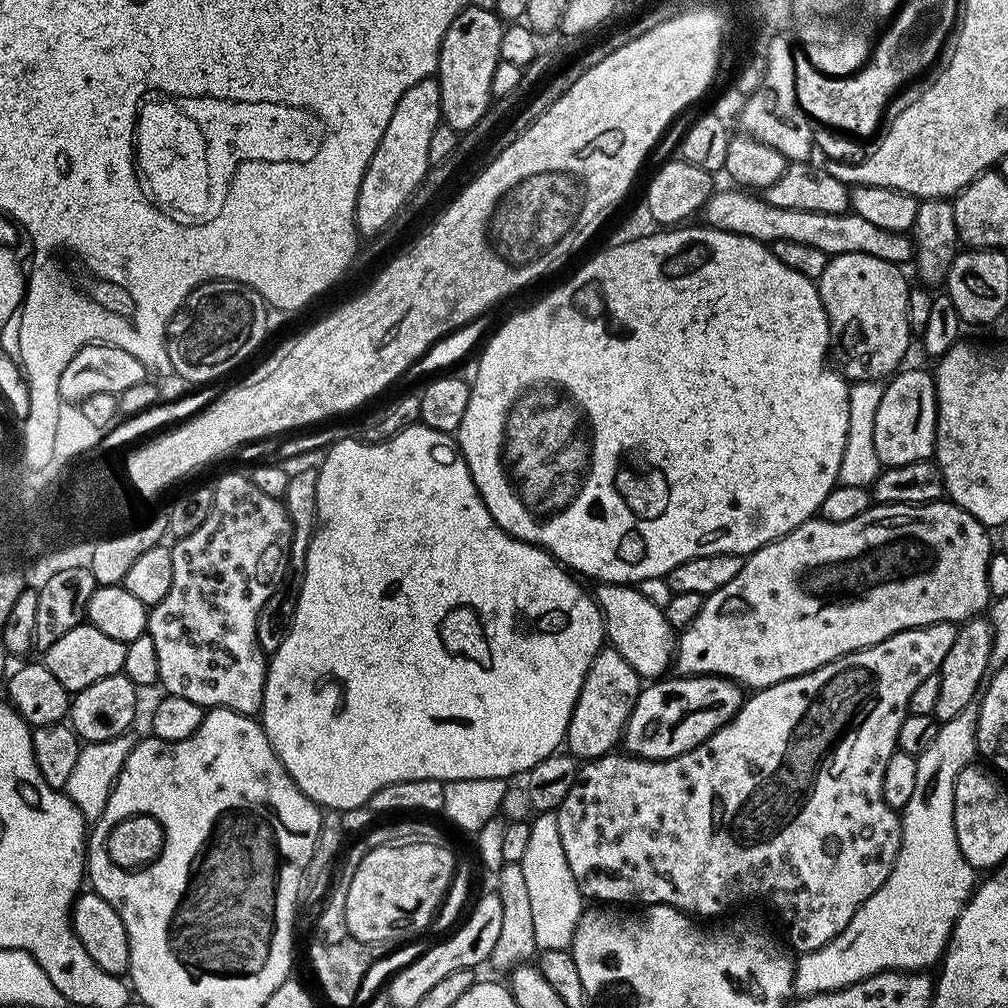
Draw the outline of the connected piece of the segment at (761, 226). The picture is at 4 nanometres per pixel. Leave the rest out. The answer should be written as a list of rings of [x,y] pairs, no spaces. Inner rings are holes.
[[[736,186],[722,187],[712,193],[702,209],[703,223],[710,228],[726,230],[734,234],[749,236],[755,240],[771,242],[773,240],[789,240],[800,242],[822,250],[831,258],[842,254],[870,254],[874,258],[882,258],[891,264],[907,265],[914,256],[914,240],[903,232],[882,230],[882,226],[874,226],[874,222],[866,222],[866,218],[852,211],[818,214],[810,210],[790,210],[770,206],[767,200],[748,190]]]

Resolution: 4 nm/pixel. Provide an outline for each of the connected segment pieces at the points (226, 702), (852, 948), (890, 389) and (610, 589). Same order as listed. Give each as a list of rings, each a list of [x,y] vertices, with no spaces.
[[[228,472],[217,484],[214,484],[212,497],[212,509],[206,514],[206,522],[198,526],[190,534],[179,537],[171,545],[172,561],[174,562],[174,579],[170,582],[170,590],[166,592],[166,598],[158,602],[148,613],[147,636],[154,638],[154,650],[158,650],[158,670],[160,671],[159,683],[164,684],[164,692],[169,696],[186,698],[205,710],[213,708],[229,708],[235,712],[241,712],[244,716],[255,717],[264,707],[264,691],[266,690],[266,678],[268,677],[268,663],[266,652],[260,649],[260,636],[256,631],[260,628],[260,611],[268,604],[268,599],[280,588],[284,575],[288,572],[288,551],[292,548],[292,519],[288,516],[288,510],[284,507],[283,499],[276,499],[262,490],[252,481],[251,475],[240,472]]]
[[[975,703],[966,706],[958,718],[950,718],[950,722],[940,724],[936,736],[926,746],[926,750],[916,757],[918,779],[914,786],[914,795],[902,809],[900,816],[900,849],[896,852],[896,860],[892,863],[886,882],[850,918],[846,930],[842,930],[826,946],[813,952],[805,952],[794,964],[794,988],[801,997],[813,996],[816,992],[833,992],[851,984],[862,982],[879,972],[898,972],[901,970],[924,970],[934,960],[943,957],[956,920],[968,904],[977,887],[977,869],[966,862],[962,850],[958,846],[958,838],[954,830],[954,782],[963,768],[977,759],[976,751],[976,713]]]
[[[907,368],[897,371],[884,384],[882,402],[878,402],[878,415],[874,418],[874,450],[878,450],[881,465],[889,468],[932,460],[936,450],[936,382],[933,373]]]
[[[601,583],[597,588],[600,589],[595,589],[594,595],[600,611],[604,613],[606,636],[611,647],[645,681],[661,679],[671,664],[673,667],[678,652],[678,636],[668,621],[667,611],[647,600],[636,586]]]

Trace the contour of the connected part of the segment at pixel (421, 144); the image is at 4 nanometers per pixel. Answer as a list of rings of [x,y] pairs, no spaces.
[[[436,78],[414,82],[414,86],[410,86],[402,98],[398,98],[398,106],[394,106],[394,114],[386,125],[386,134],[382,134],[382,142],[378,142],[378,150],[360,187],[356,203],[356,227],[361,237],[376,238],[405,209],[419,189],[430,167],[430,138],[434,138],[434,130],[442,123],[441,106],[440,82]]]

